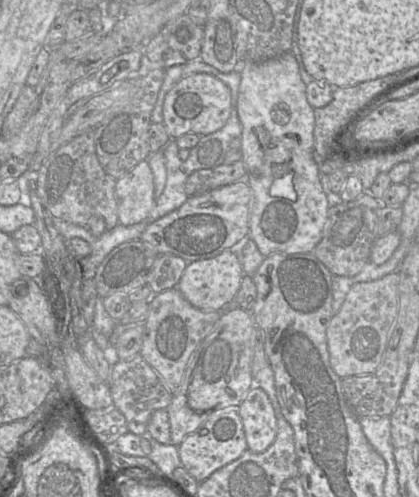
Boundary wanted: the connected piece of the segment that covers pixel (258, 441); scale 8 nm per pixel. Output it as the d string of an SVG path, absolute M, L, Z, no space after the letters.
M254 385L238 406L248 450L255 453L266 451L277 434L275 410L266 392Z

